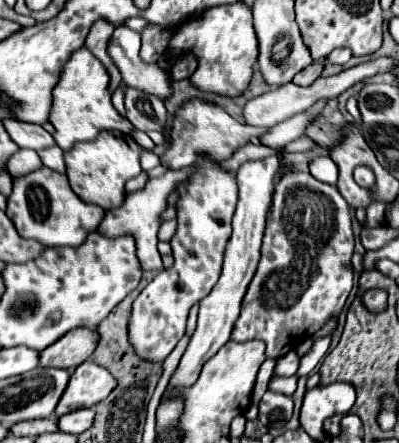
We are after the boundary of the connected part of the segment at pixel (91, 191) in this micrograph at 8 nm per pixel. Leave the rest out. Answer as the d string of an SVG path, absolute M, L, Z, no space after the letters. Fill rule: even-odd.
M100 132L96 140L90 142L78 142L70 152L64 154L66 158L66 176L70 180L70 186L80 200L88 204L96 204L104 210L112 210L122 206L126 198L126 182L130 178L136 178L142 168L140 168L140 152L142 148L130 148L124 138L114 136L112 132Z

